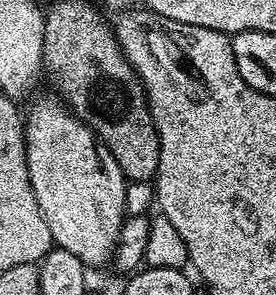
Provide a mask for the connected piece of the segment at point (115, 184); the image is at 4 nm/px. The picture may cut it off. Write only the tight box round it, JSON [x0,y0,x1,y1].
[23,96,125,266]

